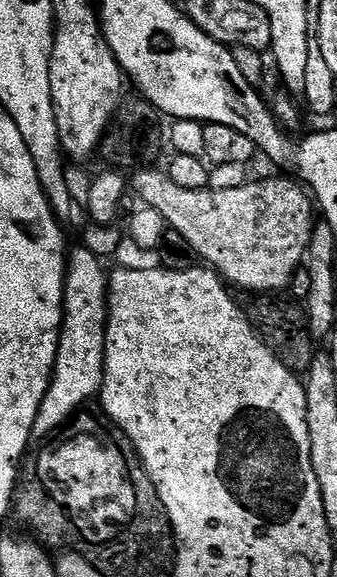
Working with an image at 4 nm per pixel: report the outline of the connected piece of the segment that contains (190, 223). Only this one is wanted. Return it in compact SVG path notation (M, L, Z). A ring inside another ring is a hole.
M140 168L135 171L136 174L133 178L130 178L130 190L137 194L141 198L143 205L150 209L156 209L162 214L167 225L171 227L175 233L181 234L186 240L186 244L190 244L190 248L194 248L197 259L203 260L204 258L211 269L217 271L225 283L231 284L233 287L241 286L244 290L256 290L252 292L276 292L272 290L280 290L289 285L292 280L292 274L294 271L301 269L304 261L304 253L308 251L308 245L310 244L310 236L312 235L312 227L314 225L314 217L312 218L312 210L314 214L314 202L310 197L309 191L305 189L299 181L293 180L291 177L280 176L284 178L264 178L261 182L256 180L249 180L242 188L226 188L225 190L187 190L182 188L179 184L174 184L174 180L170 180L170 176L163 169L156 170L157 168Z

